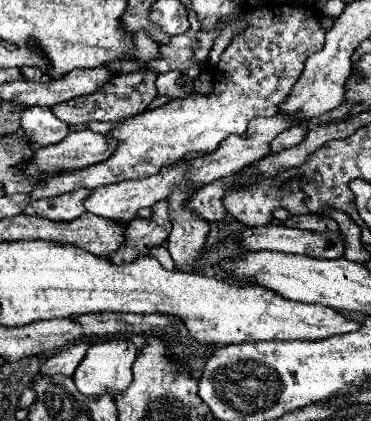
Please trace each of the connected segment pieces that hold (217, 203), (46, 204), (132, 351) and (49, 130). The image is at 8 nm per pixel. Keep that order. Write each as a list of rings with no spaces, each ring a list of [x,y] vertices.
[[[223,178],[223,180],[217,180],[217,182],[211,182],[209,186],[201,186],[201,190],[197,190],[197,194],[191,196],[189,200],[189,208],[199,212],[207,222],[217,222],[217,220],[223,220],[225,218],[225,208],[223,208],[223,202],[221,198],[225,196],[225,192],[229,188],[233,188],[235,182],[233,178]]]
[[[77,190],[77,192],[69,192],[69,194],[61,194],[57,198],[47,198],[47,200],[37,200],[31,202],[25,212],[27,214],[37,214],[43,218],[49,218],[53,222],[61,220],[61,222],[69,222],[75,220],[77,216],[85,214],[83,202],[89,196],[89,190]]]
[[[123,336],[93,344],[73,374],[73,380],[79,392],[85,396],[101,396],[105,392],[117,396],[119,392],[127,390],[127,386],[131,384],[131,366],[133,366],[135,356],[137,356],[137,346],[129,338],[123,338]]]
[[[31,106],[29,110],[23,112],[21,128],[25,134],[29,134],[35,146],[57,144],[69,134],[69,126],[61,122],[57,116],[53,116],[51,108],[39,108],[39,106]]]

